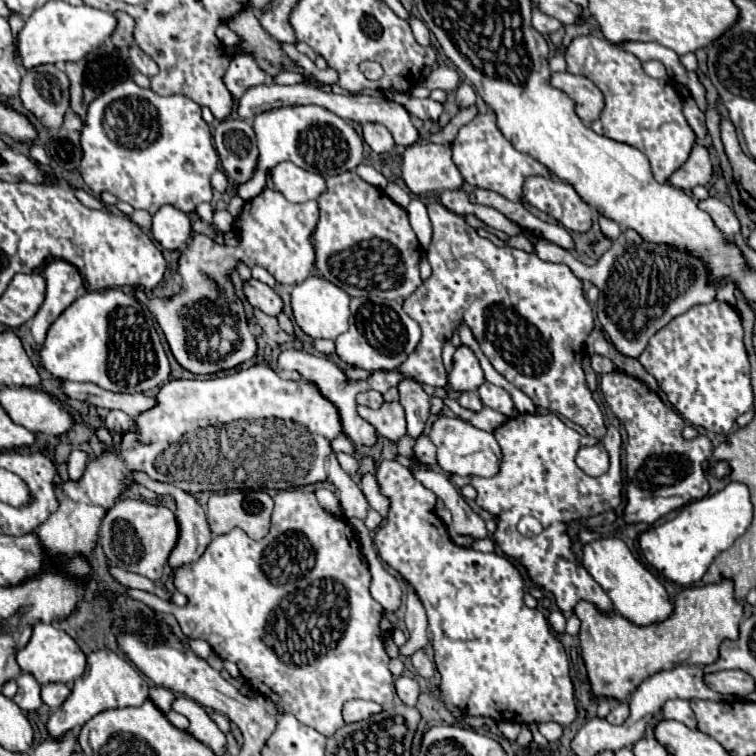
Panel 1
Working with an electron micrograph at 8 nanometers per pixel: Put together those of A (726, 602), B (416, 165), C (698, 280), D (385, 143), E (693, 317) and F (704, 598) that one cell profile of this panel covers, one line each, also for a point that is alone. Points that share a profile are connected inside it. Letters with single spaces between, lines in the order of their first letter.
A F
B
C
D
E

